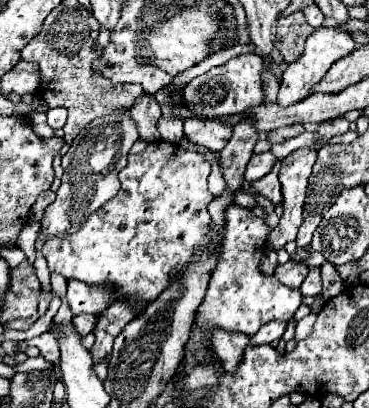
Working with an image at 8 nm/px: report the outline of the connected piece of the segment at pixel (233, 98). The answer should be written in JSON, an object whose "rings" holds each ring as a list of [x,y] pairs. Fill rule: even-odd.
{"rings":[[[238,55],[220,67],[212,67],[208,73],[192,79],[182,89],[182,99],[186,107],[196,115],[218,117],[218,115],[236,115],[250,107],[262,103],[262,73],[264,61],[258,55]]]}

